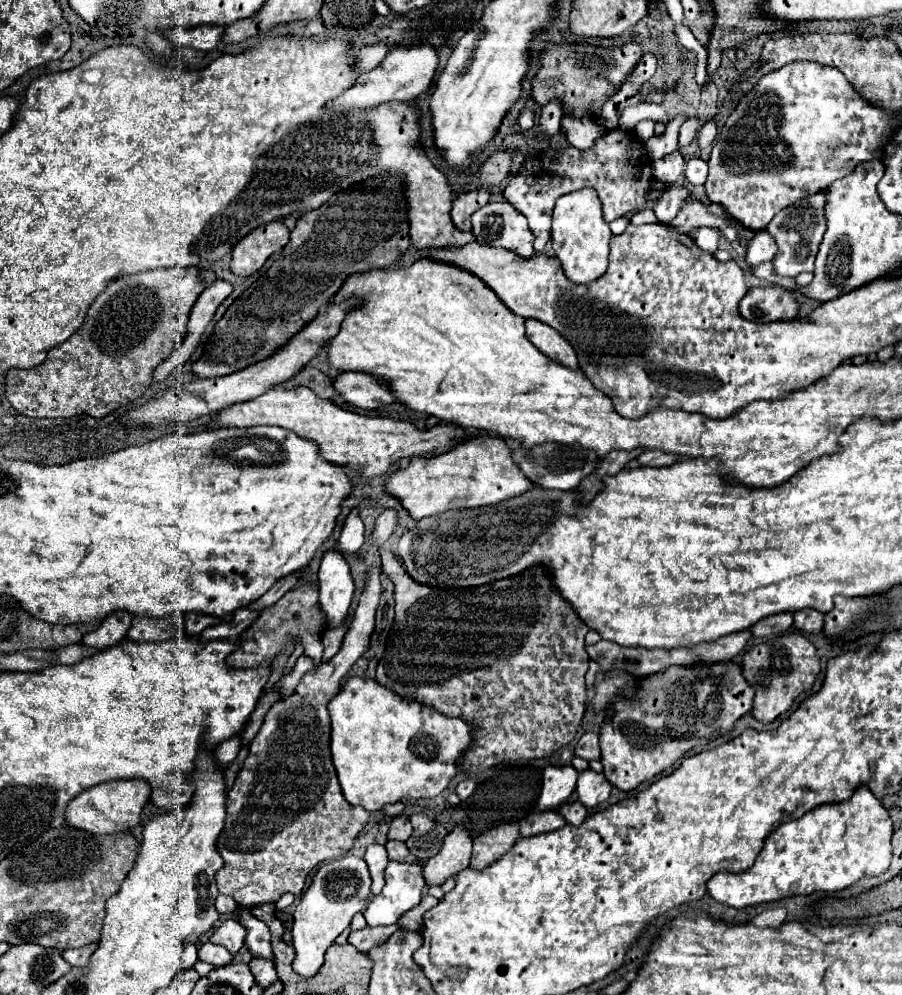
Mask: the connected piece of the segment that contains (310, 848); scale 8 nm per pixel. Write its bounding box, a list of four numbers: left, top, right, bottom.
[216,567,380,907]

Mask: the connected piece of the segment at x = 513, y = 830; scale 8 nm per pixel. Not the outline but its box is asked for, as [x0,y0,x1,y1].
[470,823,520,871]

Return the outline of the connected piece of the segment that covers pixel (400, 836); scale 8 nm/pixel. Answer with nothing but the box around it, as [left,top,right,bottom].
[388,817,412,841]

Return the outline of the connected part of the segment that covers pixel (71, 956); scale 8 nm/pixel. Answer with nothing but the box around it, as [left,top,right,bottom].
[62,943,98,967]

